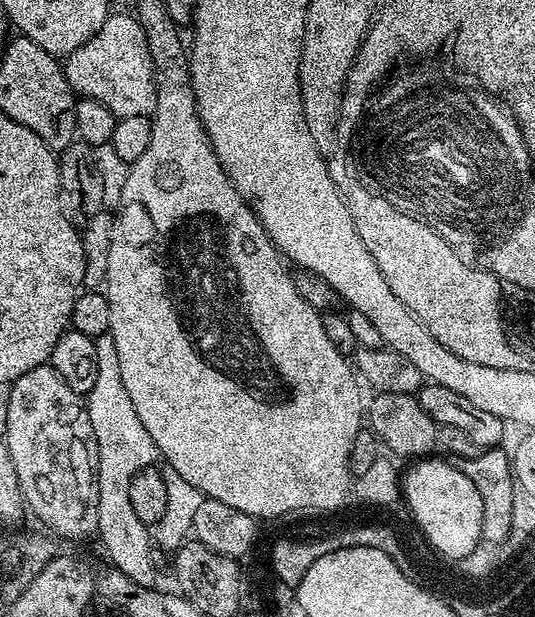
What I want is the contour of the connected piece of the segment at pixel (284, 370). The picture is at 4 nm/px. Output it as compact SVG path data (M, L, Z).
M180 34L180 35L178 35L178 36L177 36L177 37L173 37L173 45L149 45L149 57L150 57L150 58L151 58L151 60L152 60L152 61L153 61L153 73L154 73L154 74L155 74L155 88L156 88L156 89L157 89L157 109L156 109L156 110L155 110L155 114L154 114L154 115L152 115L152 116L150 116L150 120L151 120L151 132L150 132L150 133L149 133L149 145L148 145L148 146L147 146L147 147L146 147L146 149L145 149L145 153L141 153L141 157L137 157L137 161L136 161L136 162L135 162L135 163L133 163L133 164L130 164L130 166L129 166L129 177L125 177L125 189L121 189L121 201L120 201L120 202L119 202L119 208L118 208L118 211L117 211L117 214L116 214L116 215L115 215L115 224L114 224L114 225L113 225L113 229L112 229L112 230L111 230L111 240L110 240L110 241L109 241L109 261L110 261L110 263L111 263L111 268L110 268L110 286L109 286L109 287L108 287L108 288L107 288L107 289L106 289L106 290L105 290L105 293L115 293L115 289L123 289L123 287L127 287L127 285L139 285L139 283L147 283L147 279L149 279L149 281L151 281L151 279L155 279L155 281L157 281L157 285L159 285L159 283L161 283L161 285L163 285L163 283L167 283L167 281L169 281L169 279L167 279L167 275L165 275L165 279L163 279L163 269L161 269L161 263L165 263L165 261L157 261L157 259L171 259L171 257L173 257L173 263L175 263L175 269L173 269L173 273L175 273L175 275L173 275L173 285L175 285L175 287L173 287L173 291L157 291L157 289L163 289L163 287L157 287L157 285L151 285L151 287L149 287L149 285L147 285L147 295L145 295L145 303L143 303L143 295L137 295L137 297L139 297L139 301L137 301L137 299L135 299L135 303L131 303L131 301L129 301L129 299L131 299L131 295L127 295L127 303L125 303L125 305L113 305L113 326L112 326L112 327L111 327L111 329L110 329L110 332L109 332L109 334L111 334L111 336L112 336L112 337L113 337L113 345L117 345L117 357L118 357L118 358L119 358L119 360L120 360L120 361L121 361L121 381L122 381L122 382L123 382L123 383L124 383L124 384L125 384L125 390L127 390L127 391L128 391L128 393L129 393L129 394L131 394L131 398L133 398L133 399L134 399L134 400L135 400L135 405L136 405L136 406L137 406L137 407L138 407L138 408L139 408L139 413L140 413L140 414L141 414L141 416L143 416L143 419L144 419L144 422L145 422L145 424L147 424L147 427L148 427L148 431L151 431L151 434L152 434L152 435L153 435L153 436L155 436L155 439L157 439L157 440L158 440L158 442L159 442L159 445L160 445L160 446L161 446L161 447L163 447L163 455L162 455L162 456L161 456L161 459L162 459L162 462L163 462L163 463L164 463L164 464L166 464L166 466L168 466L168 467L172 467L172 468L173 468L173 469L175 469L175 470L176 470L176 471L177 471L177 473L179 473L179 474L180 474L180 475L181 475L181 477L185 477L185 479L186 479L186 480L187 480L187 481L189 481L189 483L190 483L190 484L192 484L192 485L195 485L195 486L196 486L196 487L197 487L197 489L199 489L199 490L200 490L200 491L201 491L201 493L202 493L202 494L203 494L203 496L206 496L206 498L208 498L208 499L216 499L216 500L217 500L217 501L221 501L221 502L222 502L222 503L227 503L227 504L228 504L228 503L232 503L232 504L234 504L234 503L307 503L307 505L317 505L317 507L334 507L334 505L335 505L335 504L338 504L338 503L339 503L339 499L342 499L342 495L343 495L343 490L346 490L346 487L345 487L345 486L344 486L344 485L343 485L343 484L344 484L344 483L345 483L345 482L346 482L346 456L347 456L347 448L349 448L349 447L350 447L350 444L351 444L351 437L352 437L352 436L353 436L353 435L354 435L354 432L355 432L355 425L356 425L356 424L357 424L357 423L358 423L358 410L359 410L359 406L358 406L358 400L357 400L357 398L356 398L356 382L355 382L355 380L354 380L354 377L355 377L355 375L356 375L356 372L355 372L355 371L354 371L354 370L353 370L353 367L352 367L352 364L351 364L351 363L350 363L350 362L349 362L349 359L348 359L348 356L345 356L345 355L343 355L343 354L342 354L342 353L341 353L341 352L339 352L339 350L338 350L338 349L337 349L337 345L333 345L333 341L329 341L329 337L328 337L328 335L327 335L327 334L325 334L325 325L324 325L324 324L323 324L323 315L322 315L322 314L320 314L320 312L319 312L319 311L318 311L318 310L316 310L316 309L315 309L315 308L314 308L314 307L313 307L313 305L309 305L309 303L308 303L308 302L307 302L307 301L305 301L305 300L304 300L304 298L302 298L302 297L301 297L301 294L299 294L299 293L297 293L297 288L296 288L296 286L295 286L295 285L294 285L294 281L293 281L293 279L292 279L292 272L291 272L291 271L290 271L290 270L288 270L288 271L287 271L287 267L288 267L288 264L287 264L287 263L286 263L286 262L285 262L285 260L284 260L284 258L283 258L283 256L282 256L282 255L280 255L280 254L279 254L279 251L278 251L278 250L277 250L277 249L276 249L276 248L275 248L275 244L274 244L274 243L272 243L272 242L271 242L271 238L270 238L270 237L268 237L268 236L267 236L267 231L266 231L266 229L264 229L264 228L263 228L263 226L262 226L262 225L261 225L261 221L260 221L260 220L259 220L259 218L258 218L258 217L256 217L256 216L255 216L255 210L254 210L254 209L252 209L252 208L251 208L251 206L250 206L250 205L248 205L248 203L247 203L247 200L245 200L245 199L242 199L242 198L241 198L241 196L240 196L240 195L239 195L239 194L238 194L238 193L237 193L237 189L236 189L236 188L235 188L235 186L234 186L234 185L233 185L233 184L232 184L232 183L231 183L231 182L230 182L230 181L229 181L229 177L228 177L228 176L227 176L227 174L225 174L225 172L224 172L224 171L223 171L223 166L222 166L222 165L221 165L221 161L217 161L217 153L216 153L216 152L215 152L215 150L214 150L214 149L213 149L213 145L212 145L212 144L211 144L211 143L210 143L210 142L209 142L209 141L208 141L208 140L207 140L207 134L206 134L206 133L205 133L205 129L204 129L204 128L203 128L203 122L202 122L202 121L201 121L201 117L200 117L200 116L199 116L199 114L198 114L198 113L197 113L197 105L196 105L196 104L195 104L195 94L194 94L194 93L193 93L193 85L192 85L192 84L191 84L191 60L190 60L190 58L189 58L189 47L188 47L188 44L187 44L187 43L186 43L186 42L185 42L185 39L184 39L184 36L183 36L183 35L182 35L182 34Z

